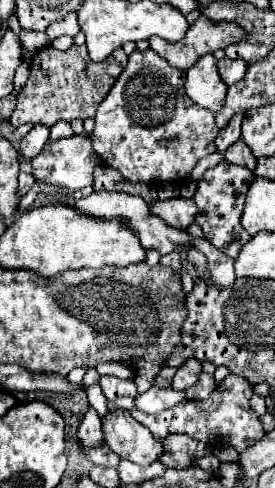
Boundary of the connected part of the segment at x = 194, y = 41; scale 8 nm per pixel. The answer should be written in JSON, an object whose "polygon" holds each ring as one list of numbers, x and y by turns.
{"polygon":[[199,17,179,43,167,43,165,39,149,39,151,49,159,53,167,63,179,71,191,69,199,57,213,53,217,49,225,49,233,43,239,43,247,37,245,29,233,23,213,25,207,17]]}

